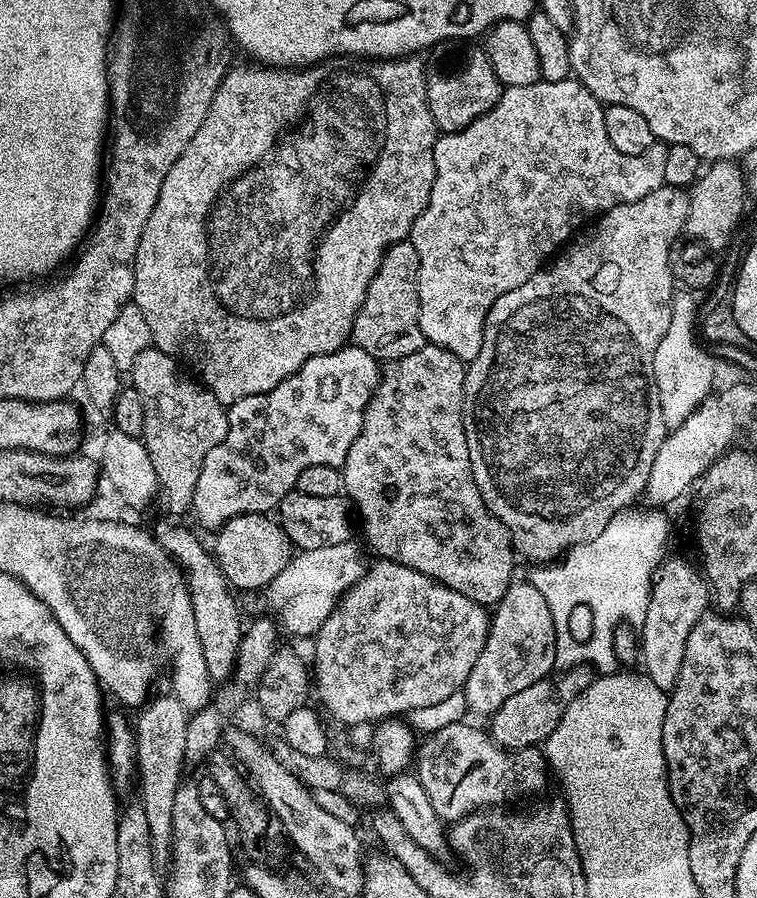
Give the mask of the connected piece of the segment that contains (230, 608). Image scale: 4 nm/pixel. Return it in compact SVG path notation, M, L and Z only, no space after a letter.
M168 524L158 532L160 547L168 553L177 569L183 572L184 581L192 594L194 606L194 622L198 626L198 642L202 642L202 654L206 658L206 670L213 681L223 682L236 669L238 646L242 635L240 612L236 609L236 600L231 596L228 579L216 565L216 557L211 551L204 549L204 544L188 528L179 528L176 524Z

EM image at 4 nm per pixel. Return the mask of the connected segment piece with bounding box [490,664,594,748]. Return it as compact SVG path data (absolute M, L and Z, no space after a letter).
M579 664L573 668L553 671L551 676L534 682L534 686L526 686L526 690L518 690L518 694L506 698L502 706L490 717L490 735L495 744L503 748L534 748L543 745L545 740L554 734L554 726L566 714L566 706L586 690L594 679L594 670L589 664Z

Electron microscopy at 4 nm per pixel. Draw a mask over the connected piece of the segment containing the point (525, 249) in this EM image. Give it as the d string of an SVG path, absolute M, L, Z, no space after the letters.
M575 78L562 82L539 80L538 83L530 86L505 88L496 105L486 114L482 114L482 118L470 122L470 126L457 132L437 135L434 146L434 186L430 190L430 198L426 202L426 210L422 210L422 214L418 214L410 237L414 250L418 250L418 262L420 263L418 322L422 326L422 334L427 343L442 346L446 350L450 350L450 354L454 354L459 360L471 362L478 354L478 350L482 350L484 323L488 312L494 306L494 302L498 298L502 298L502 294L514 290L514 286L522 286L522 282L526 282L526 278L530 278L535 272L545 267L549 257L565 242L571 241L574 233L585 222L610 211L614 206L638 202L638 198L646 198L646 194L650 194L664 185L666 178L665 145L657 142L643 154L621 154L610 143L610 137L606 135L604 109L605 105L601 104L598 98L594 98L594 94L590 94L590 90L586 90L586 86Z

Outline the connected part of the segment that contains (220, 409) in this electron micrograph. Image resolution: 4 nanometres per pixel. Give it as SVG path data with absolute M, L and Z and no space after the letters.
M150 346L134 358L130 384L138 390L142 410L146 410L142 441L154 464L162 498L164 496L174 511L187 513L192 506L194 486L198 486L198 474L202 474L206 454L226 438L228 414L225 405L220 404L199 379L183 374L188 375L173 356Z

